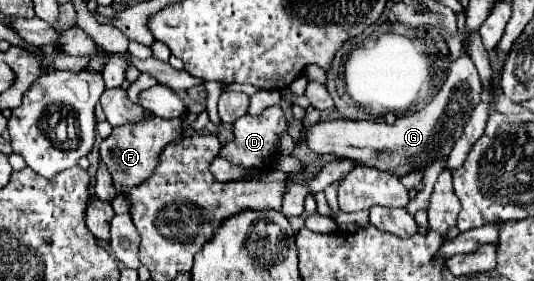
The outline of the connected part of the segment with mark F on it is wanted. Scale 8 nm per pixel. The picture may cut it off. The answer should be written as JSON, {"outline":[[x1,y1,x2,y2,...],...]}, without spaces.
{"outline":[[145,117,141,123,135,125,123,125,113,129,113,133,101,141,99,153,101,161,107,165,107,171,113,177,113,187,117,195,125,195,125,189,131,189,133,185,141,185,147,177,153,175,153,169,157,167,157,157,161,155,161,149,169,145,169,141,181,141,185,137,185,131,181,129,179,119,161,119,161,117]]}

